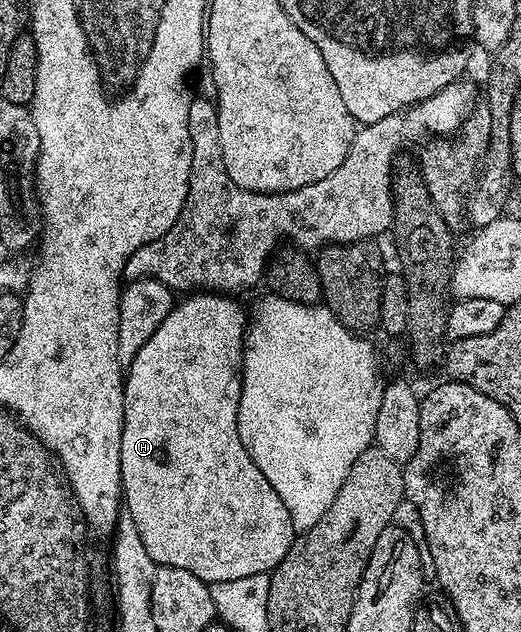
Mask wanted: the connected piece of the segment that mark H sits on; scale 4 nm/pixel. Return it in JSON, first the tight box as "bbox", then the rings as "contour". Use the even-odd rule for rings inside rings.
{"bbox":[121,291,297,579],"contour":[[[195,291],[183,302],[172,304],[169,315],[149,335],[145,347],[137,351],[133,363],[126,366],[123,383],[123,430],[121,431],[121,479],[123,480],[123,500],[125,513],[137,523],[137,531],[141,534],[141,543],[145,543],[145,551],[155,560],[156,566],[168,565],[181,567],[190,573],[208,575],[233,575],[237,579],[245,579],[245,575],[261,575],[270,573],[285,559],[291,544],[295,542],[297,530],[293,527],[293,519],[289,511],[285,511],[285,503],[281,503],[281,495],[273,491],[269,479],[261,475],[257,463],[245,451],[245,443],[241,443],[241,435],[237,431],[237,407],[241,399],[243,386],[243,346],[245,330],[249,324],[249,313],[235,302],[236,298],[222,293]]]}

